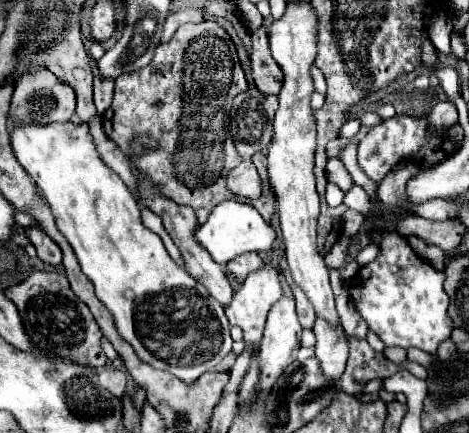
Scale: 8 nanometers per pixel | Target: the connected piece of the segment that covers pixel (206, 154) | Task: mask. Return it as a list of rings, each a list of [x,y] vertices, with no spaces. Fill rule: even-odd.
[[[206,20],[202,24],[182,24],[170,42],[156,46],[154,58],[148,66],[132,73],[120,74],[116,78],[114,102],[102,116],[103,129],[108,138],[114,140],[124,154],[128,154],[136,170],[158,186],[160,194],[174,200],[176,204],[192,206],[198,224],[202,224],[218,202],[236,198],[236,194],[226,188],[226,176],[232,168],[236,168],[236,148],[228,132],[228,116],[234,96],[246,88],[248,80],[230,34],[216,20]],[[140,136],[148,136],[158,146],[134,154],[132,142]]]

